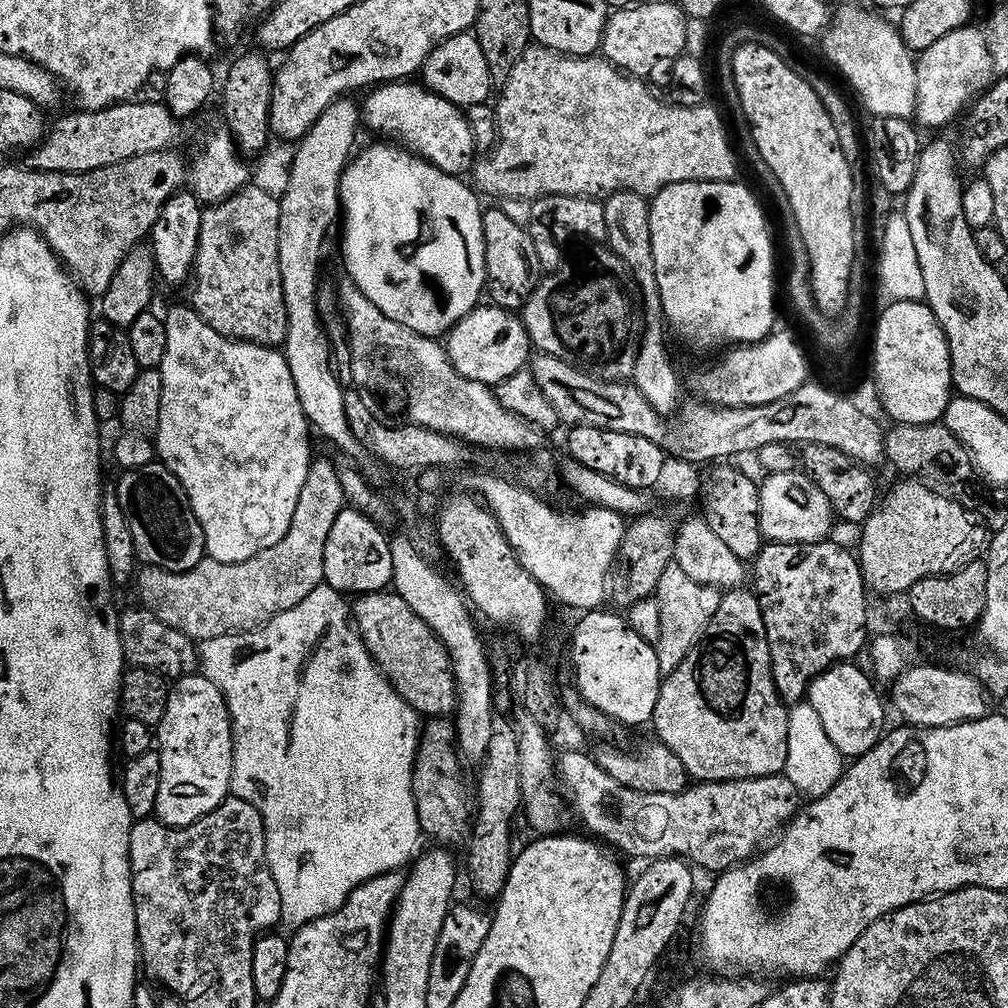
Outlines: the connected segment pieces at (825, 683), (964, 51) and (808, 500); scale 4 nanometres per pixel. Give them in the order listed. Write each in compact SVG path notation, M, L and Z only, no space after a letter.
M841 662L823 672L812 681L807 695L818 718L822 718L822 726L830 742L834 742L836 749L845 758L859 758L866 755L870 750L874 750L874 746L878 746L878 742L886 735L885 701L884 704L880 701L873 677L867 672L868 677L862 669L855 668L854 665L852 662Z
M967 26L956 29L919 53L915 68L916 114L914 117L919 127L940 128L950 123L959 114L964 104L968 103L967 105L969 105L978 95L990 90L996 82L992 77L992 56L988 56L988 52L992 52L992 45L987 41L983 32L978 33L977 29L975 32L973 28Z
M803 471L772 474L764 482L761 481L759 490L758 524L765 543L821 544L831 537L829 535L836 525L833 506Z

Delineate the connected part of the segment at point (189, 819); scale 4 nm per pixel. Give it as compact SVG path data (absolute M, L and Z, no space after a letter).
M202 674L184 676L171 685L166 714L158 729L162 782L155 819L167 828L185 828L218 810L229 799L234 766L232 715L222 690Z

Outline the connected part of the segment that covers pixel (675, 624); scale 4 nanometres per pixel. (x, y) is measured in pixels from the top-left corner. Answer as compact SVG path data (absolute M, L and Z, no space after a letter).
M675 562L662 574L656 596L662 606L661 633L654 646L658 654L658 664L674 664L674 667L678 668L695 651L697 644L705 635L703 632L707 624L709 626L713 623L724 596L715 586L689 580Z

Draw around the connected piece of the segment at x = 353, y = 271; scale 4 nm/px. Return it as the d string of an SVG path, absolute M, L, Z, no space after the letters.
M392 142L380 143L384 144L366 149L361 156L360 153L355 155L340 180L345 273L391 321L423 336L447 337L464 317L471 314L477 303L475 294L458 287L459 284L463 280L472 284L488 280L488 271L482 261L486 256L486 242L481 197L475 191L472 193L463 179L448 176L415 152Z

